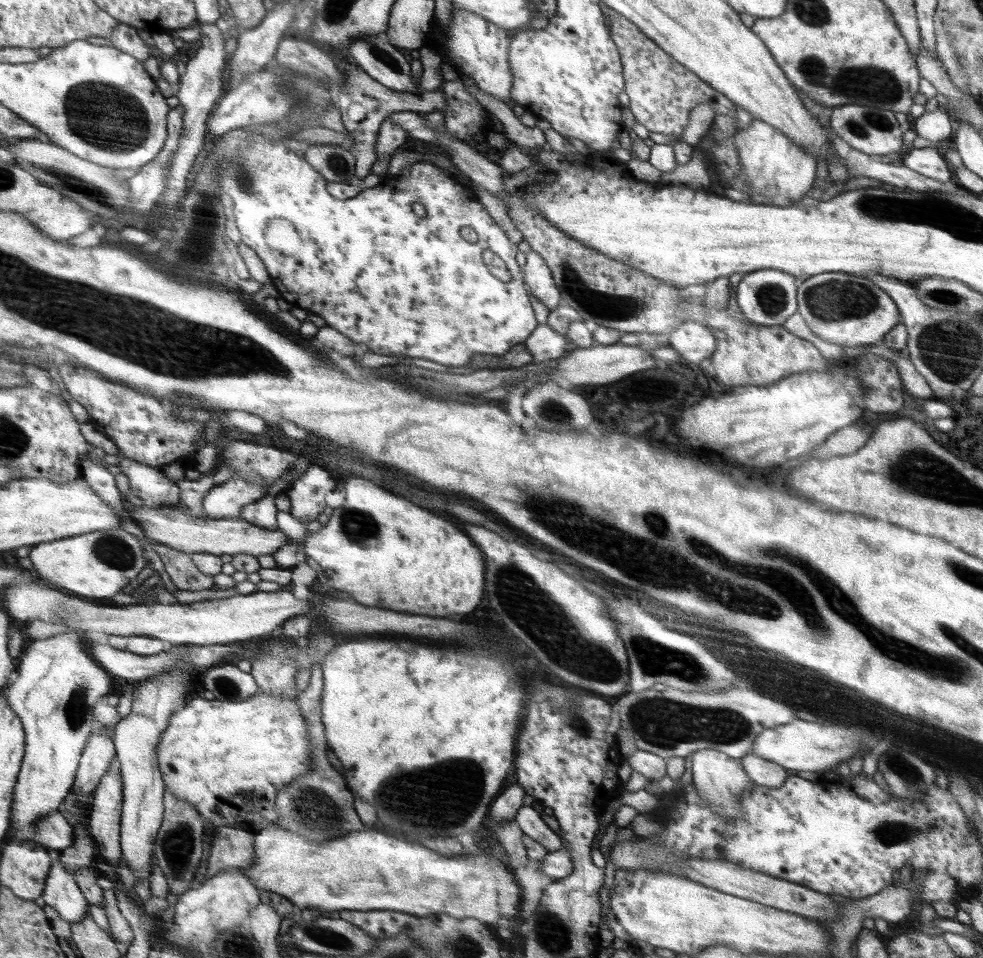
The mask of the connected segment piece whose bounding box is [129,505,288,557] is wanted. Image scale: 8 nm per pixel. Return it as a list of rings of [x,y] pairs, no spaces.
[[[131,506],[129,513],[138,526],[152,542],[170,545],[182,552],[194,554],[210,552],[218,555],[248,553],[258,557],[260,554],[274,554],[287,544],[287,539],[279,530],[263,530],[240,518],[211,519],[193,517],[186,513],[185,506],[164,506],[162,508],[138,508]]]

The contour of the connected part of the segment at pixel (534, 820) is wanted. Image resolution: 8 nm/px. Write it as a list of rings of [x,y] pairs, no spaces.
[[[522,805],[516,812],[515,821],[525,836],[536,840],[536,842],[546,847],[548,852],[551,853],[564,848],[560,837],[546,825],[540,813],[532,806]]]

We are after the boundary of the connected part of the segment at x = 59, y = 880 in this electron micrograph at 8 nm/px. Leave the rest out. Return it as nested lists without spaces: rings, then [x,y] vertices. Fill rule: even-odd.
[[[60,860],[53,864],[43,898],[47,905],[54,906],[62,918],[72,924],[82,921],[90,911],[91,903],[86,899],[75,874],[68,871]]]

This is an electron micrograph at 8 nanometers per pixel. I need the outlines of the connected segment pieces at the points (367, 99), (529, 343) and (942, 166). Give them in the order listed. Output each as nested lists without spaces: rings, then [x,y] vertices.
[[[338,60],[338,67],[344,74],[340,95],[338,96],[337,108],[341,112],[345,132],[354,140],[354,146],[350,147],[350,154],[356,158],[356,177],[360,179],[372,173],[372,166],[376,162],[376,142],[382,121],[392,113],[397,112],[432,112],[440,110],[444,112],[446,98],[440,89],[434,91],[421,91],[419,94],[407,96],[394,89],[385,87],[380,82],[370,78],[358,64],[351,64],[346,60]]]
[[[547,323],[539,324],[524,345],[532,353],[533,362],[562,358],[573,347],[566,335],[556,332]]]
[[[936,147],[912,148],[908,156],[903,156],[903,164],[910,170],[939,182],[946,183],[950,180],[950,170]]]

